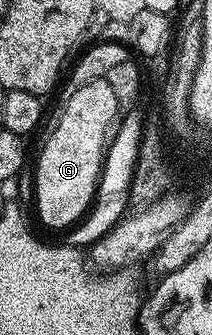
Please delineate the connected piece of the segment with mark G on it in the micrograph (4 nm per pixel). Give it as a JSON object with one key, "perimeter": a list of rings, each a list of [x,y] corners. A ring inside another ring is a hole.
{"perimeter":[[[94,79],[81,89],[68,94],[67,104],[39,155],[39,164],[35,167],[35,207],[39,210],[39,219],[47,227],[71,227],[83,217],[83,203],[87,203],[87,195],[91,195],[91,186],[95,184],[95,171],[99,171],[99,147],[103,147],[102,135],[107,123],[111,123],[111,115],[115,115],[115,95],[111,95],[113,85],[106,79]]]}

